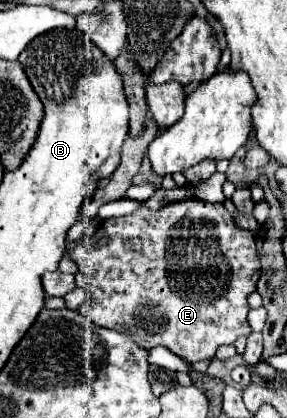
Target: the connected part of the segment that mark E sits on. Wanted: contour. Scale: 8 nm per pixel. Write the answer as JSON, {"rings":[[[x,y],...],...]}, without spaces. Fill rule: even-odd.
{"rings":[[[191,198],[191,200],[183,200],[183,202],[175,202],[169,204],[157,212],[151,212],[147,208],[141,208],[129,216],[121,216],[121,218],[109,218],[105,220],[93,234],[83,236],[73,252],[71,252],[73,260],[77,262],[79,270],[85,274],[87,278],[87,300],[85,304],[79,308],[91,322],[105,326],[105,328],[113,328],[113,330],[121,330],[127,332],[129,336],[137,336],[133,338],[137,346],[151,350],[155,346],[165,346],[169,348],[173,354],[177,354],[179,358],[183,358],[185,362],[197,362],[197,360],[209,360],[215,356],[215,350],[221,344],[233,344],[237,338],[247,336],[249,324],[247,324],[247,312],[249,312],[249,304],[247,304],[247,296],[251,292],[255,292],[255,284],[259,280],[259,258],[257,258],[257,244],[255,244],[255,236],[249,230],[243,230],[237,226],[235,218],[227,212],[227,208],[223,204],[211,204],[211,202],[203,202],[199,198]]]}

